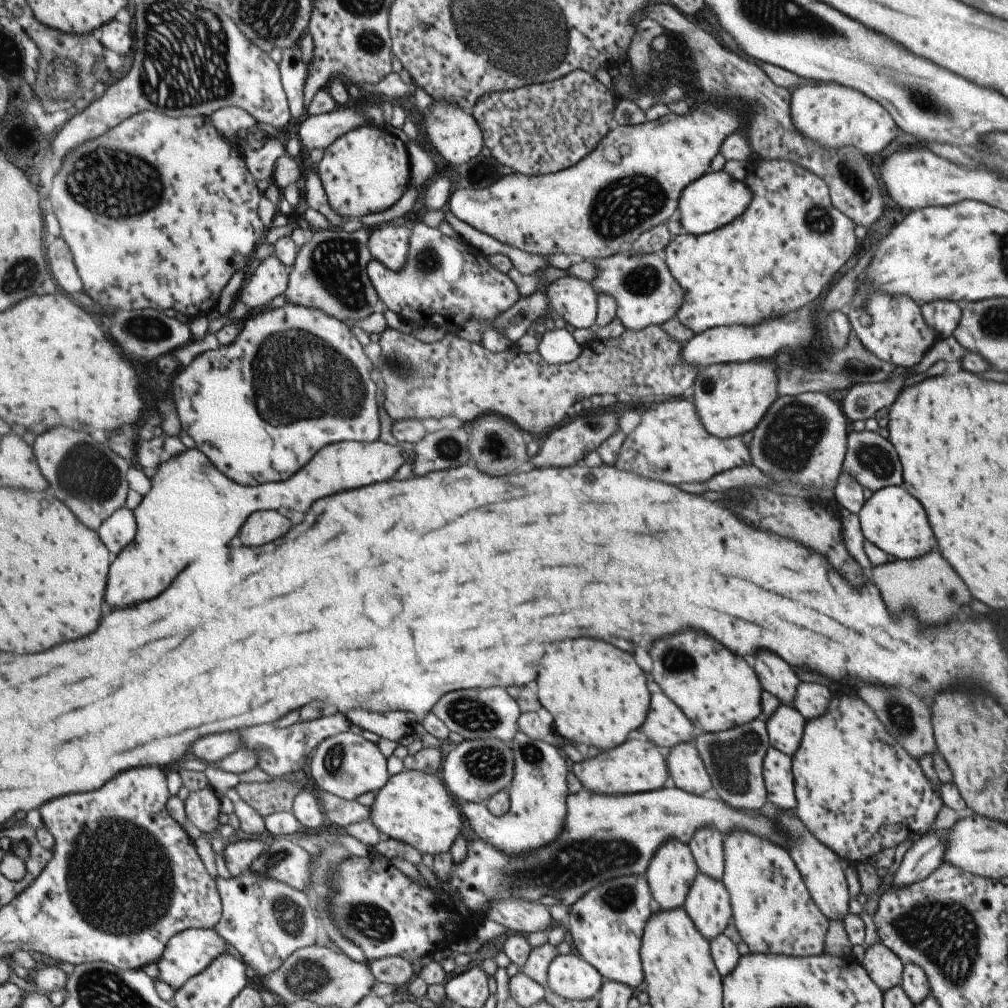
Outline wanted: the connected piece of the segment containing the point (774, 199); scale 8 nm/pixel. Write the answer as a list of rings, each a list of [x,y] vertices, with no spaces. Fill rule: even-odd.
[[[785,159],[761,160],[756,165],[753,174],[746,174],[742,180],[752,192],[751,200],[733,222],[699,236],[675,235],[664,248],[666,267],[687,290],[687,302],[674,316],[693,334],[715,327],[758,325],[809,304],[858,246],[853,235],[854,222],[833,208],[822,178]]]

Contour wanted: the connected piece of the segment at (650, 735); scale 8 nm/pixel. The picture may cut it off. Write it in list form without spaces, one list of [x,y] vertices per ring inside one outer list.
[[[651,694],[650,713],[643,722],[645,738],[663,746],[663,749],[670,749],[685,742],[693,743],[692,728],[690,720],[682,714],[681,708],[675,706],[665,694]]]

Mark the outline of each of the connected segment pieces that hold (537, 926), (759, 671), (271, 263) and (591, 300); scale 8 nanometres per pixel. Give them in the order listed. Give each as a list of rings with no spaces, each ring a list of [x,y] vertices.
[[[494,899],[488,911],[489,922],[495,921],[511,930],[520,932],[545,932],[549,934],[553,927],[553,918],[549,908],[543,903],[529,902],[523,899],[503,901]]]
[[[757,650],[753,656],[753,670],[759,678],[762,690],[777,698],[779,704],[793,708],[797,678],[787,662],[783,662],[777,654],[771,654],[769,650]]]
[[[274,254],[268,256],[260,262],[250,281],[240,290],[239,300],[253,313],[267,308],[277,296],[286,293],[290,271],[279,257]]]
[[[563,276],[548,286],[548,295],[555,311],[574,328],[591,328],[598,320],[600,294],[590,282]]]

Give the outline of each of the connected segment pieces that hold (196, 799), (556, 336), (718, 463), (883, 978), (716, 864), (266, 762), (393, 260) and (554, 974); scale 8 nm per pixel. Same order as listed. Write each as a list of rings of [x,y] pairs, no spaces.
[[[211,788],[190,792],[184,801],[185,814],[202,833],[215,835],[220,828],[221,800]]]
[[[553,329],[539,332],[538,351],[548,363],[560,365],[577,360],[584,351],[582,346],[566,329]]]
[[[683,397],[661,402],[650,410],[645,406],[640,417],[639,424],[627,434],[619,462],[615,464],[621,470],[677,486],[683,482],[705,483],[721,472],[751,464],[748,447],[741,437],[721,440],[707,434],[695,414],[693,403]]]
[[[878,940],[871,946],[865,947],[861,966],[881,992],[900,985],[902,963],[893,952],[887,950]]]
[[[700,828],[695,830],[690,842],[691,857],[697,872],[705,874],[707,878],[721,880],[724,866],[724,855],[722,846],[722,836],[719,830],[712,828]]]
[[[335,714],[331,718],[313,720],[313,722],[299,722],[286,728],[275,728],[273,724],[255,726],[249,730],[239,731],[244,739],[243,748],[252,749],[260,758],[259,767],[265,770],[270,776],[279,778],[285,774],[293,774],[305,768],[309,762],[309,756],[318,749],[325,740],[342,733],[349,733],[351,722],[345,718],[345,714]]]
[[[401,219],[399,224],[371,228],[369,246],[372,258],[385,263],[395,272],[405,269],[414,225]]]
[[[579,954],[559,955],[549,967],[547,988],[567,1000],[598,997],[606,979]]]

